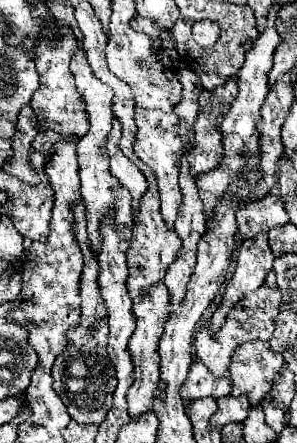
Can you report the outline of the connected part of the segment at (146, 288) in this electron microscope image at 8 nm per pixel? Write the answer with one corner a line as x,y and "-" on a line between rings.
142,167
146,179
148,179
148,191
142,197
142,207
138,213
138,225
132,227
132,243
126,251
128,257
128,293
134,301
132,313
136,317
136,331
130,337
128,351
132,355
134,363
134,385
128,391
128,413
132,419
138,419
140,415
152,411
152,397
154,387
158,385
158,339
162,335
162,327
168,319
166,307
168,307
168,291
164,285
164,275
170,263
178,255
180,239
174,231
170,231
160,215
160,197
154,175
150,175
148,167

